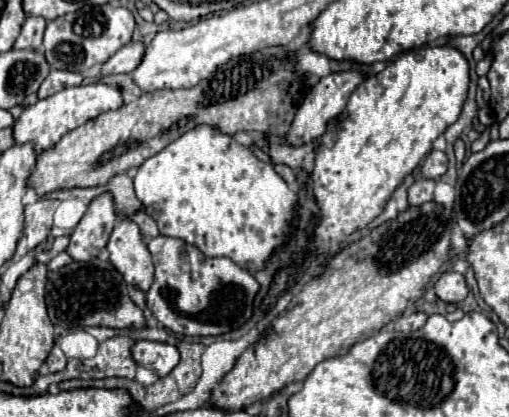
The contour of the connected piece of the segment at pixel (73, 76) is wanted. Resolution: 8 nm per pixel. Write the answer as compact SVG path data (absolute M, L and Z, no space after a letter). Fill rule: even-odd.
M51 70L49 76L43 80L37 96L39 96L39 98L47 98L47 96L51 96L51 94L55 94L55 92L67 88L67 86L79 86L81 80L83 80L83 76L77 74L77 72Z

